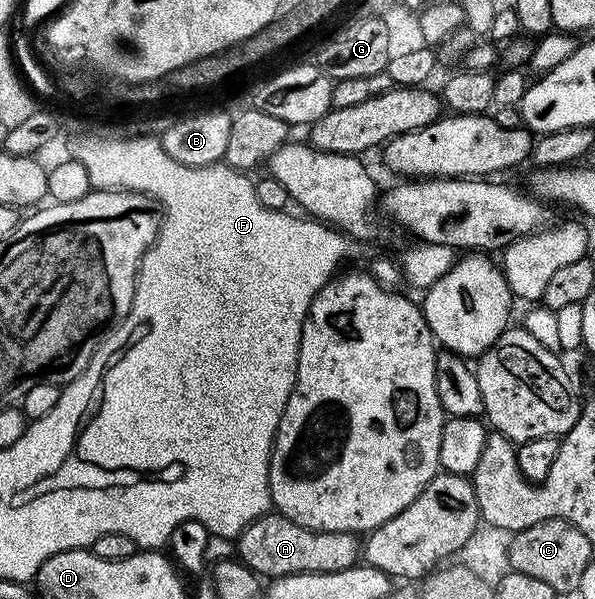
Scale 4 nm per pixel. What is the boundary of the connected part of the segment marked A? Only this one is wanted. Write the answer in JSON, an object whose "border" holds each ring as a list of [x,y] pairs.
{"border":[[[269,510],[240,531],[235,541],[238,559],[261,578],[293,576],[307,572],[341,572],[357,567],[362,556],[362,540],[354,532],[319,532],[298,526],[280,512]]]}

